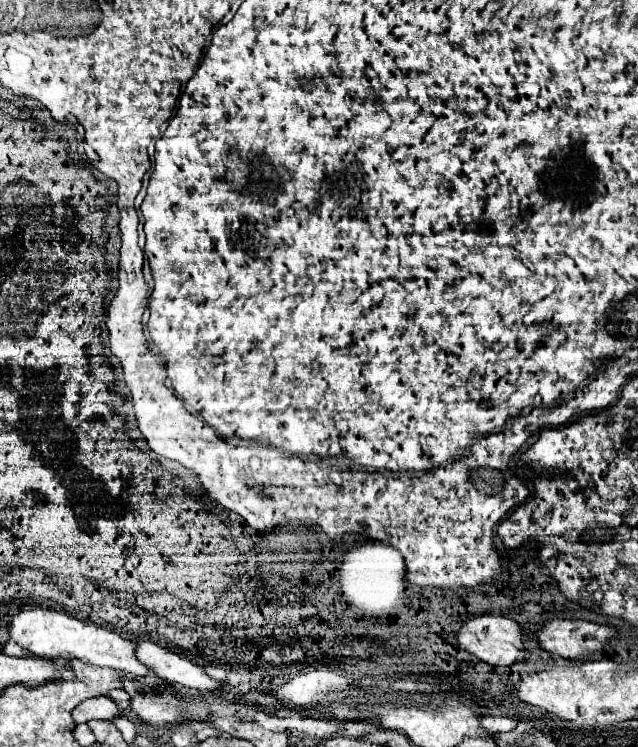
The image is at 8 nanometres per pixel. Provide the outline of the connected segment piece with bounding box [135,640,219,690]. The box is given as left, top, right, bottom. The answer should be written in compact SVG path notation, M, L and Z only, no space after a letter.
M149 640L135 642L135 656L141 664L153 670L153 674L157 674L167 682L173 682L185 688L195 688L195 690L219 688L219 682L209 678L197 664L193 664L187 658L181 658L175 652L161 648L155 642L149 642Z

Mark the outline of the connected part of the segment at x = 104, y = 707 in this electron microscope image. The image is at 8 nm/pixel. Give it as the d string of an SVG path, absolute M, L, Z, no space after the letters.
M97 696L91 700L85 700L83 704L75 706L71 716L73 720L79 722L89 722L89 720L111 720L113 716L119 716L121 710L109 696Z

